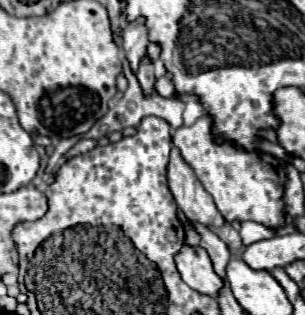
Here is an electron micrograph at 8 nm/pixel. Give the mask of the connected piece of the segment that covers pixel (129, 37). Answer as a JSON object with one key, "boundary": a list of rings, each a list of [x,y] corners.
{"boundary":[[[128,23],[124,29],[124,53],[126,59],[130,63],[132,73],[138,71],[140,61],[146,57],[146,47],[148,47],[148,39],[146,39],[146,27],[142,27],[142,23]]]}

